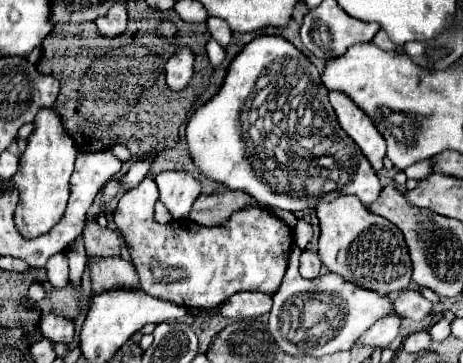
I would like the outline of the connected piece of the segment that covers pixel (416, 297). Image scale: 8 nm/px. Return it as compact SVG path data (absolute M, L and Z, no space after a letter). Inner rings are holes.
M406 290L400 292L398 298L394 300L394 308L402 318L410 318L410 320L424 320L426 316L432 314L434 310L434 302L426 300L420 292L416 290Z

